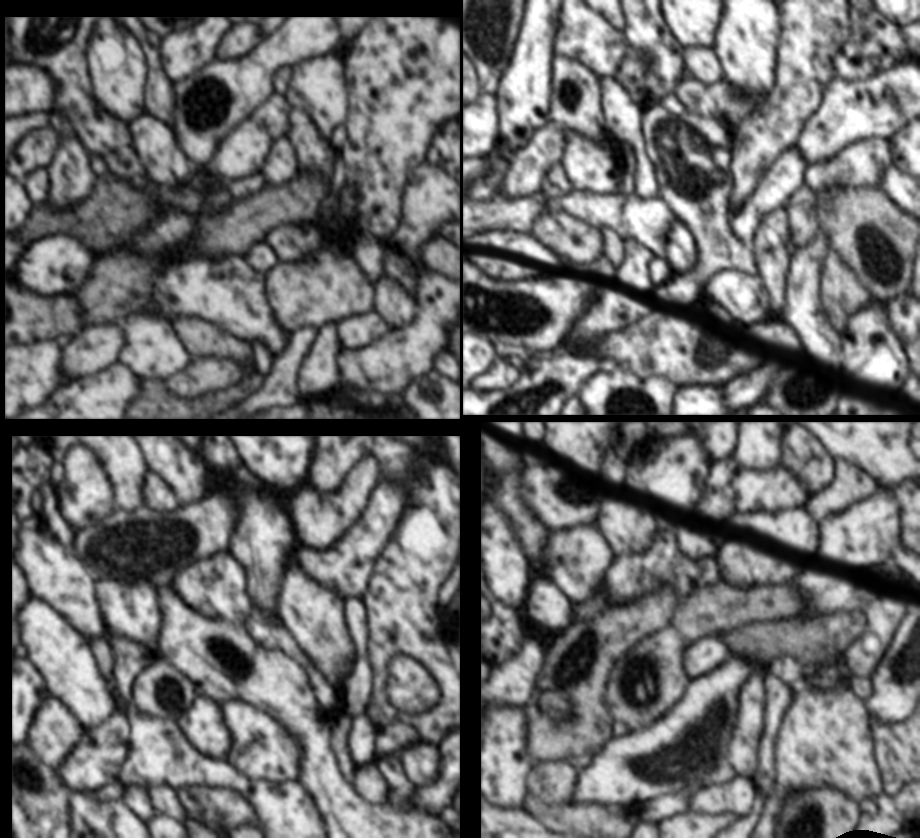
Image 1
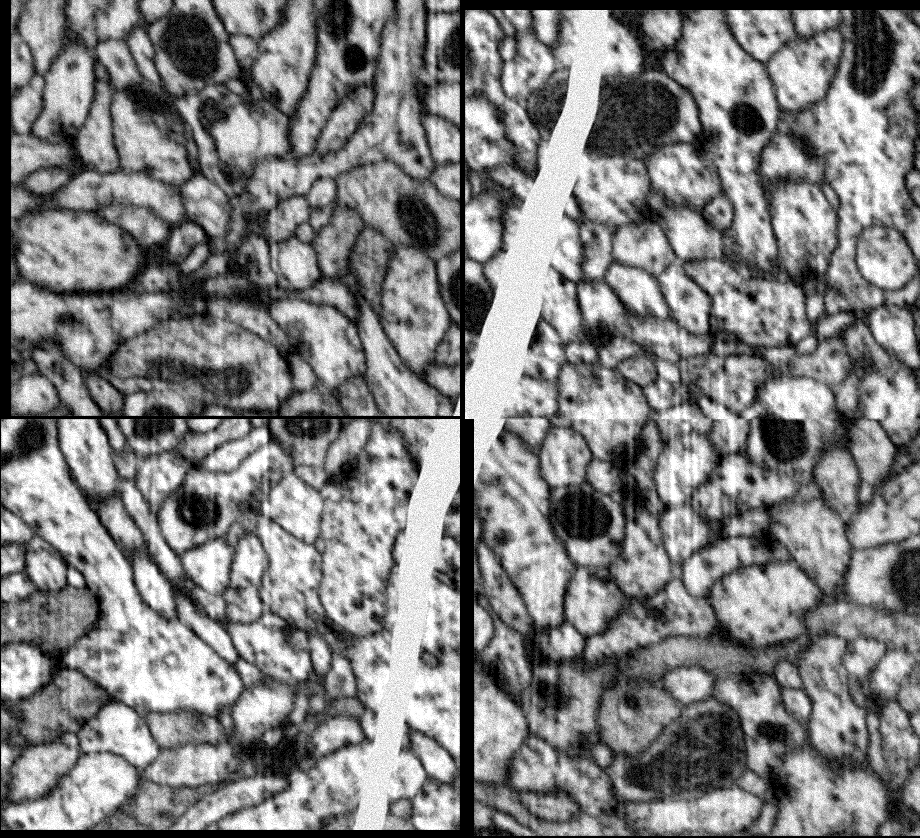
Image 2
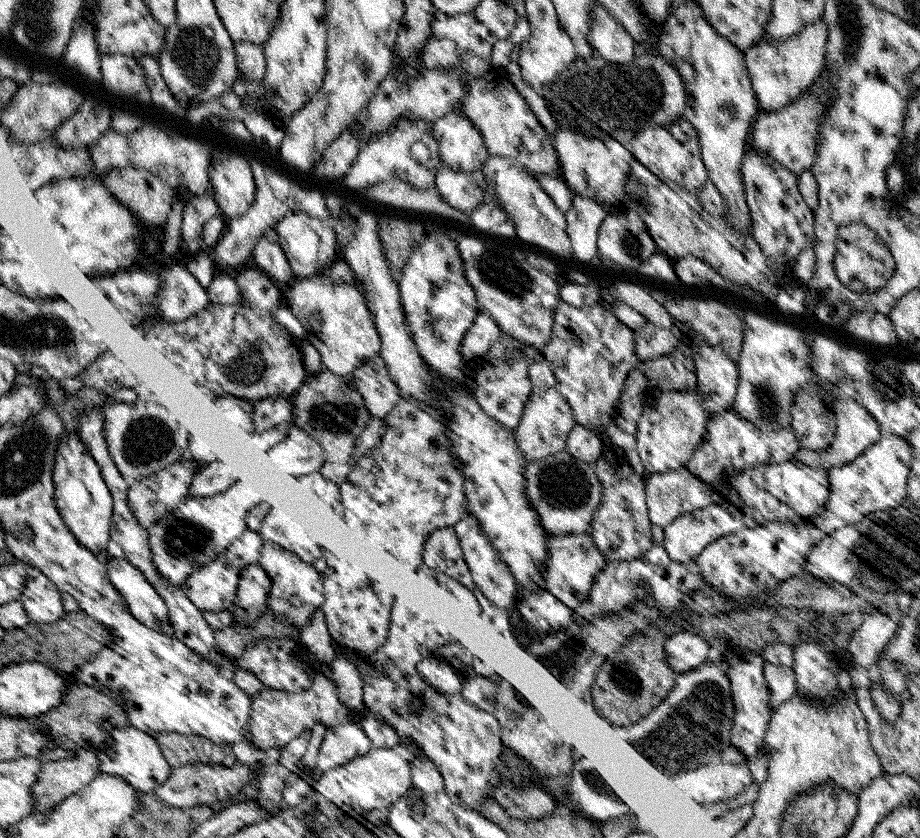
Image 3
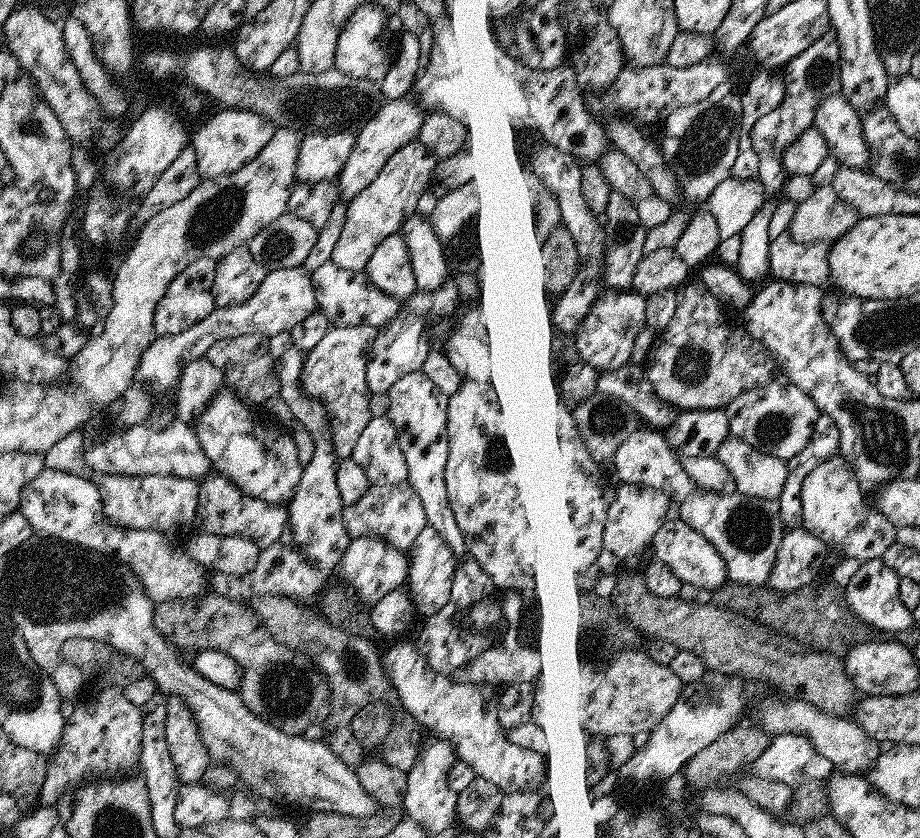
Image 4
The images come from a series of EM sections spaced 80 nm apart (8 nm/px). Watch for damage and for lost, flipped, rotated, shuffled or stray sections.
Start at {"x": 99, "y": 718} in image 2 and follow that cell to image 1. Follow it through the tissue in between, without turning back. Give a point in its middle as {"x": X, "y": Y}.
{"x": 151, "y": 350}

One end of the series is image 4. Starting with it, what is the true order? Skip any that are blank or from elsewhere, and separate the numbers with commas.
4, 1, 3, 2

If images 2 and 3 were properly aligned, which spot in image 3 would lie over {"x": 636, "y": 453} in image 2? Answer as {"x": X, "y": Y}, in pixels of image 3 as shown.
{"x": 619, "y": 417}

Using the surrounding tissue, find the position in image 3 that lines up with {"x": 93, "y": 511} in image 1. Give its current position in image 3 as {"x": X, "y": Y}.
{"x": 555, "y": 61}

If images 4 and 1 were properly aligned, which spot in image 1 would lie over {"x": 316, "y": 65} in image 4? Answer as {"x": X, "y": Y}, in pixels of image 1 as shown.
{"x": 136, "y": 506}

